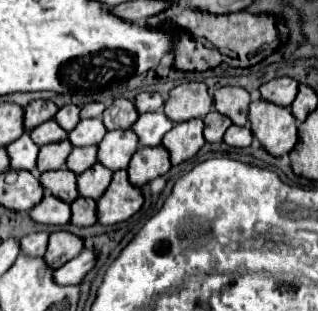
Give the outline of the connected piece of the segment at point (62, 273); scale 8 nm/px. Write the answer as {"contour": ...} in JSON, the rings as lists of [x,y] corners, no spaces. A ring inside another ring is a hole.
{"contour":[[[83,249],[77,257],[73,257],[69,263],[65,263],[55,271],[55,281],[59,281],[61,285],[75,285],[95,267],[95,263],[97,263],[97,251]]]}

